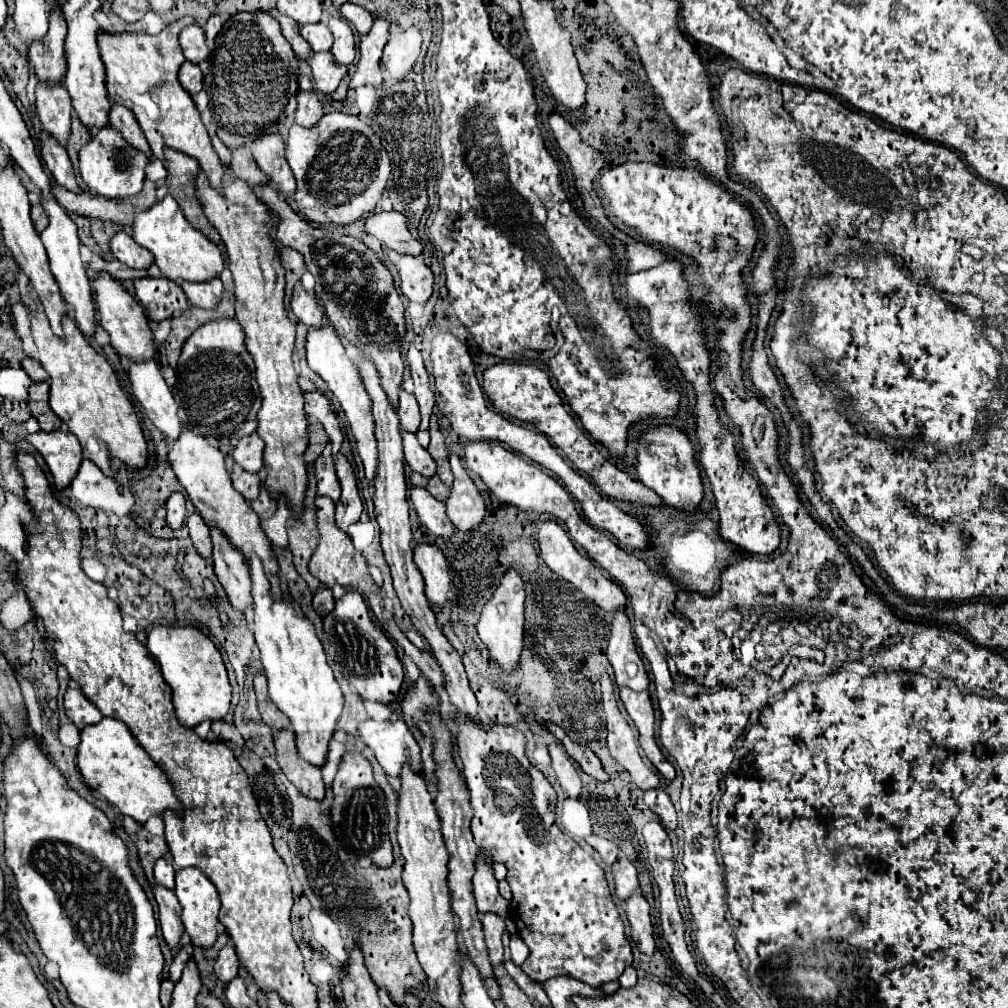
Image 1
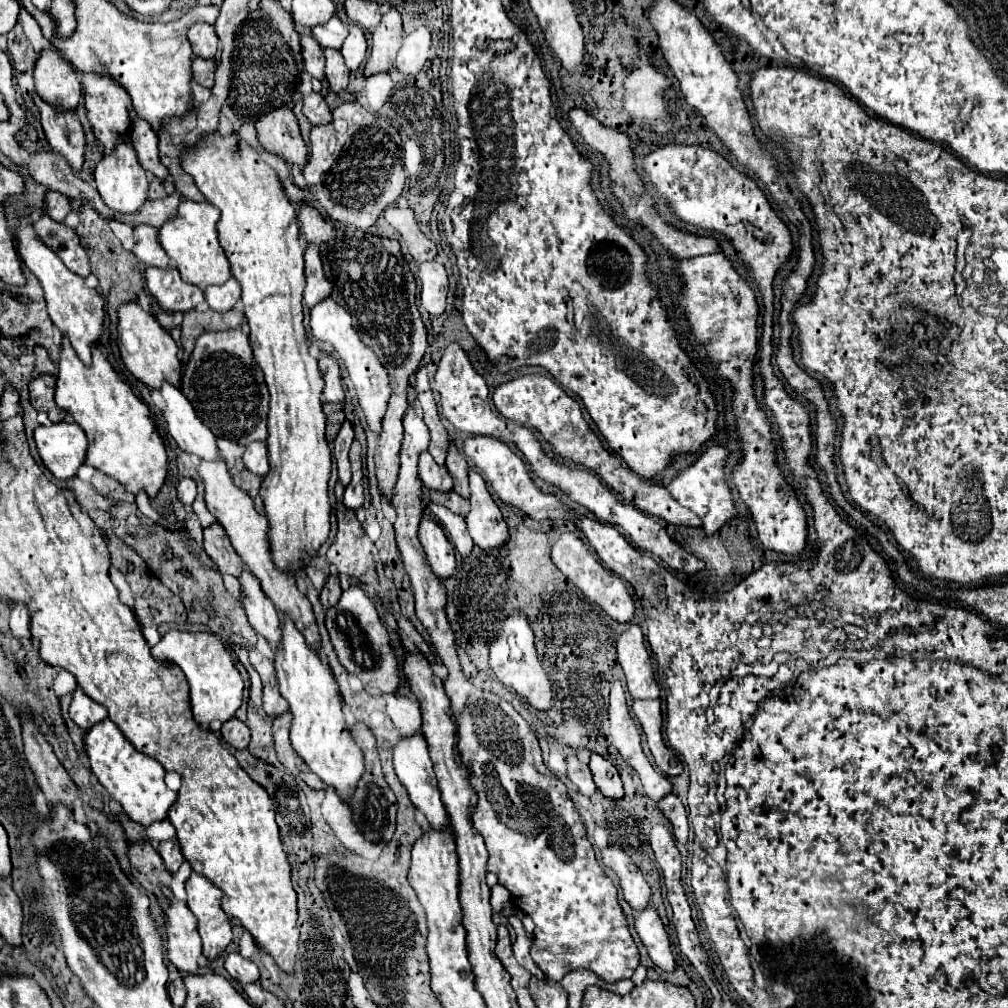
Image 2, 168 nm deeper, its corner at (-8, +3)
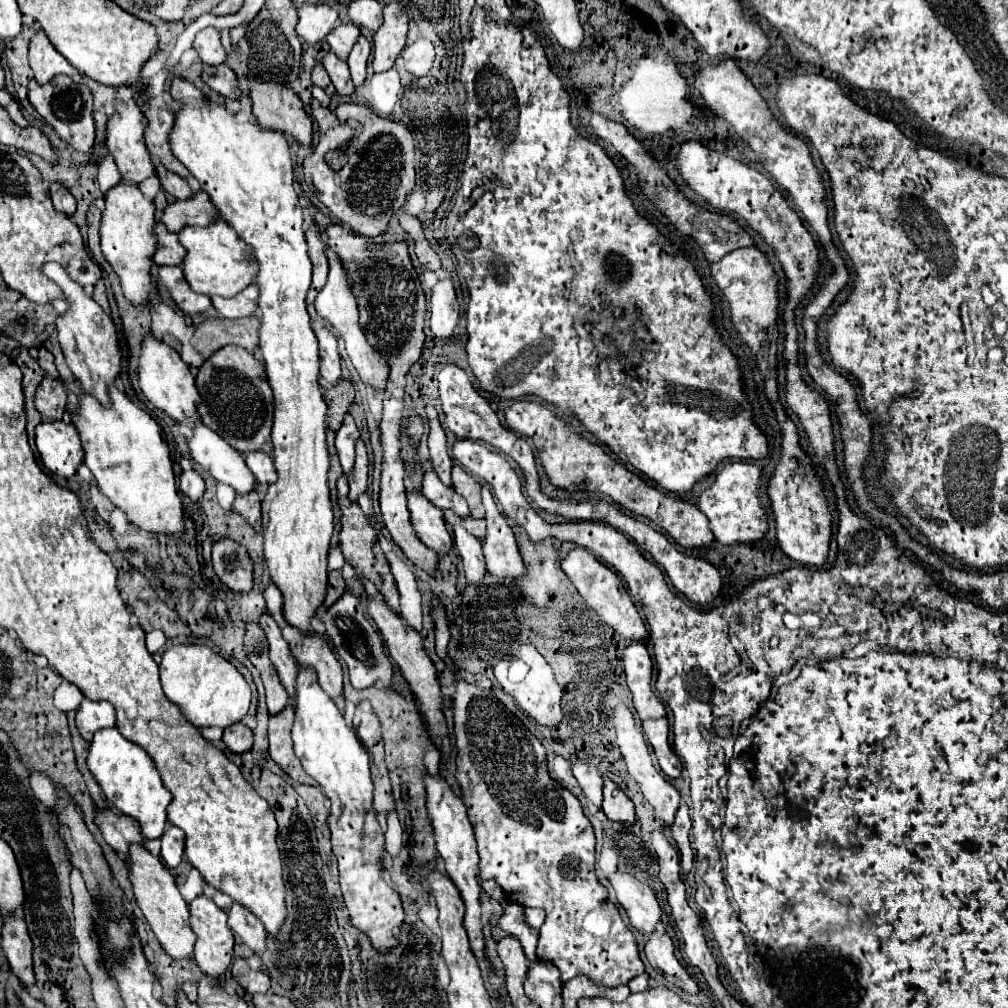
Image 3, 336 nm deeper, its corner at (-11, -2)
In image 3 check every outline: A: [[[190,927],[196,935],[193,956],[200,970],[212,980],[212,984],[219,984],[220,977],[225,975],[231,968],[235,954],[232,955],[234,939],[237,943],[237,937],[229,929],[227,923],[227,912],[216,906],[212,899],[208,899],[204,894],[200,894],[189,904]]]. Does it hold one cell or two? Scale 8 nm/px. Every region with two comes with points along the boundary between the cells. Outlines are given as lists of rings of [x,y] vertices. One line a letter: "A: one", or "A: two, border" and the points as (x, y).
A: one

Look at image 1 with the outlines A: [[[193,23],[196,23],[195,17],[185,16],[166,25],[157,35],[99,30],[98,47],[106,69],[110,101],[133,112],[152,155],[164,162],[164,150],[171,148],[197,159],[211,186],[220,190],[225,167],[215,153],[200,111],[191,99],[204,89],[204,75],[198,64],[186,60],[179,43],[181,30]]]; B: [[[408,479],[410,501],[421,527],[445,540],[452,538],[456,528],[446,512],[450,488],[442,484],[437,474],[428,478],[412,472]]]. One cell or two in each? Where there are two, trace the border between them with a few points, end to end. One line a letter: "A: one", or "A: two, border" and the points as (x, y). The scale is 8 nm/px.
A: two, border (185, 59), (178, 68), (177, 77), (180, 84), (191, 95)
B: two, border (409, 486), (420, 485), (445, 503)

